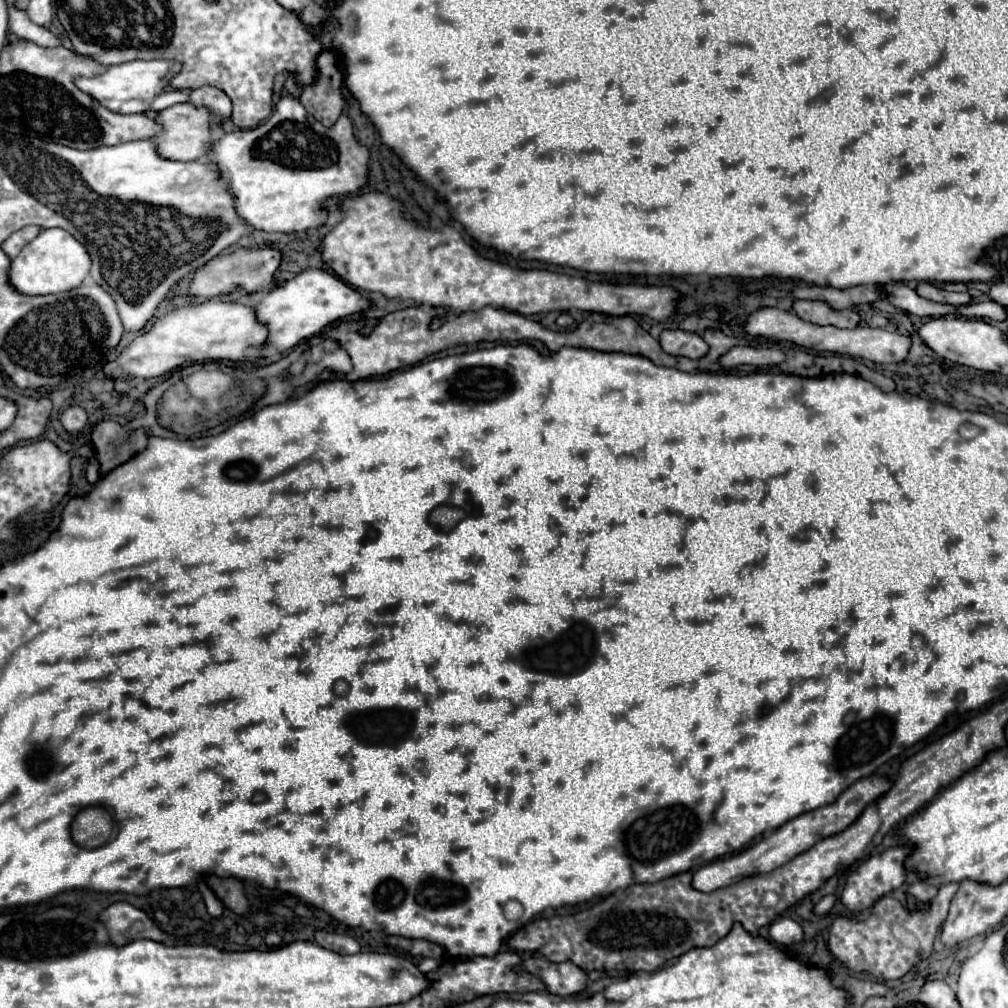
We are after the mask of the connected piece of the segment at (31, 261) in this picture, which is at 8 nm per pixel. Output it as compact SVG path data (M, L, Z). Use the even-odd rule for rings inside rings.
M43 229L31 243L27 243L21 253L11 261L9 267L9 285L21 295L51 295L65 293L83 283L89 275L91 259L81 243L73 239L63 229Z

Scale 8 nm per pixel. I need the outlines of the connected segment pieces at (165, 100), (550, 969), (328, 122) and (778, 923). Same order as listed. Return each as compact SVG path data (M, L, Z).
M165 91L161 95L157 95L153 101L151 101L151 111L161 111L161 109L167 109L171 105L177 105L177 103L185 103L185 99L189 99L189 95L185 91Z
M571 961L549 963L537 975L547 985L547 989L555 995L575 995L585 991L587 987L587 973Z
M323 51L317 57L317 75L319 81L313 87L303 87L301 103L321 125L331 127L345 109L341 97L343 63L337 53Z
M779 917L779 919L775 919L775 921L771 923L771 927L769 927L769 935L771 935L771 939L773 939L777 945L781 945L781 947L791 947L791 945L803 941L803 931L801 931L801 927L799 927L793 919L789 919L789 917Z

